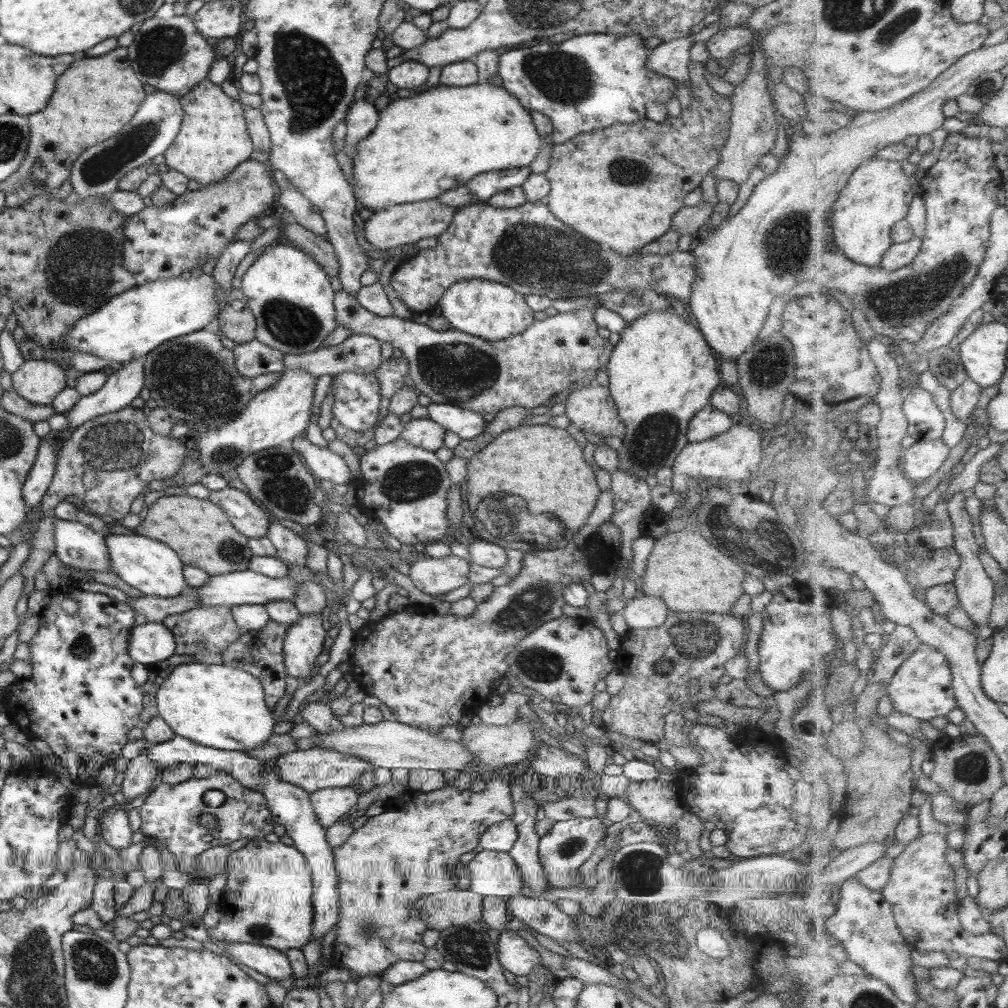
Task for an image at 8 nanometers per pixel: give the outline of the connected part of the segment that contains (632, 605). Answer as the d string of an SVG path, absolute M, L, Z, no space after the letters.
M641 596L627 600L622 612L628 628L648 629L663 624L669 610L657 598Z

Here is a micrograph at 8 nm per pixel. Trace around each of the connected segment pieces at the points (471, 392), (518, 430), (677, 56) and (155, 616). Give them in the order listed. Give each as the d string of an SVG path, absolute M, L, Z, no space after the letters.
M342 288L334 293L334 317L337 327L341 326L343 329L347 329L350 334L367 334L367 336L373 336L375 340L379 343L389 342L392 348L397 348L402 352L402 355L407 359L408 362L408 374L411 378L411 382L414 384L414 388L419 390L421 394L429 397L430 402L437 404L450 404L455 405L459 408L465 408L471 412L476 412L477 414L483 414L485 412L493 412L493 414L498 413L500 410L510 406L522 406L525 409L535 408L548 400L551 396L553 397L558 392L569 388L569 390L576 389L579 387L584 387L594 382L594 376L598 368L603 368L605 370L606 362L608 361L612 346L609 341L600 338L597 335L598 326L592 317L592 311L594 307L582 308L579 310L573 310L571 312L557 313L553 316L548 316L545 320L534 320L534 322L524 331L516 335L508 336L503 340L485 340L478 336L471 336L454 329L443 330L443 332L435 332L431 328L427 328L424 324L416 324L413 320L405 320L398 318L394 315L380 317L367 312L352 296L349 296Z
M521 424L500 432L466 462L466 471L468 508L473 510L487 494L513 494L511 488L515 488L515 496L521 496L527 502L531 514L547 512L549 506L549 512L563 520L563 526L567 528L567 540L571 540L586 523L599 494L593 472L583 460L581 448L565 429L547 424Z
M689 36L660 43L648 51L649 56L645 60L645 65L647 71L651 71L651 73L657 73L657 75L667 77L667 79L683 83L692 100L689 71L687 71L691 46L693 46L693 42Z
M188 588L183 594L171 598L159 598L157 596L139 596L129 598L129 607L134 613L146 618L146 622L162 623L169 615L182 614L199 607L199 601L195 597L195 589Z

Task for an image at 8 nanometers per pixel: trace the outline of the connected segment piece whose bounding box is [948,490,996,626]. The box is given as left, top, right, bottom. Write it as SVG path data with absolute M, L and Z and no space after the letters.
M963 490L948 499L948 514L954 529L954 546L957 553L961 555L961 568L957 572L954 586L958 590L958 598L960 607L972 619L976 626L987 626L991 620L991 608L993 608L993 596L995 596L996 584L987 575L985 568L979 558L979 546L975 542L973 536L973 524L971 524L967 508L965 508L965 500L967 496L963 494Z

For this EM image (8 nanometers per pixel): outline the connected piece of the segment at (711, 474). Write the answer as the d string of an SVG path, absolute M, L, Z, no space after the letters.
M731 425L725 432L717 436L700 440L699 442L688 442L672 462L672 480L675 490L682 488L687 479L727 479L743 480L747 478L762 460L761 443L764 442L763 433L754 425Z

